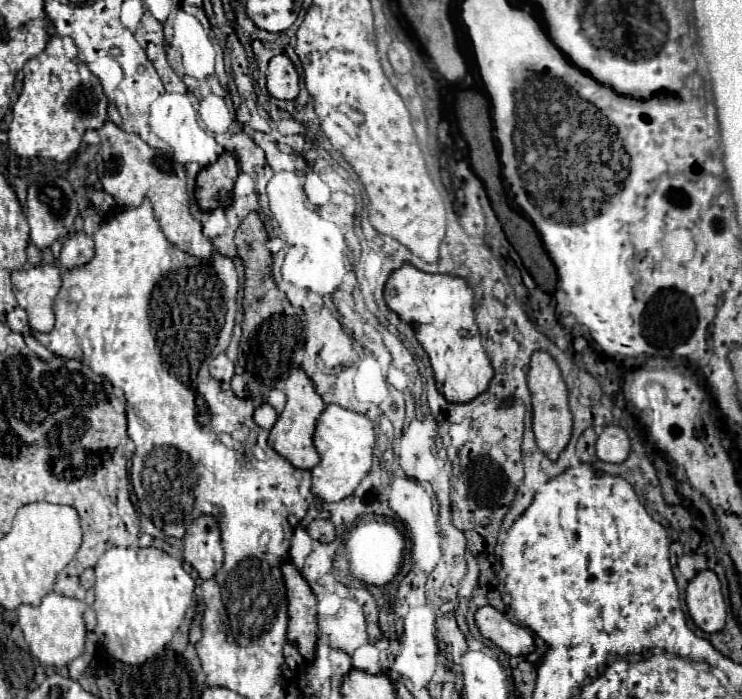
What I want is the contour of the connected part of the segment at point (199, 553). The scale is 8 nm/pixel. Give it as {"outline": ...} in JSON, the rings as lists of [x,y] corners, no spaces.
{"outline":[[[215,515],[197,517],[183,537],[183,557],[201,579],[211,579],[223,565],[221,527]]]}

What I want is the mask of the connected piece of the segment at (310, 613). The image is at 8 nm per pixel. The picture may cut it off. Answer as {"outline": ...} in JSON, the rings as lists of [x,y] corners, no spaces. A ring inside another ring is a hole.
{"outline":[[[283,565],[283,577],[287,585],[287,599],[289,599],[289,627],[287,639],[291,645],[299,649],[307,663],[315,659],[317,647],[317,611],[315,611],[315,595],[311,593],[307,581],[301,573],[291,565]]]}

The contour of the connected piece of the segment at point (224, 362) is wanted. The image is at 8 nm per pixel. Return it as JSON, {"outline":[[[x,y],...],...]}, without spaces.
{"outline":[[[221,353],[221,355],[217,355],[215,359],[213,359],[213,363],[211,363],[211,367],[209,367],[209,371],[211,371],[211,375],[215,377],[215,379],[219,379],[219,381],[225,381],[225,383],[229,383],[231,379],[233,379],[233,375],[235,375],[235,365],[227,359],[227,355],[225,353]]]}

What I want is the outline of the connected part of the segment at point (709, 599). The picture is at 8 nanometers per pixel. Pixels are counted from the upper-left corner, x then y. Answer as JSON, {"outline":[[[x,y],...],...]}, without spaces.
{"outline":[[[699,571],[695,579],[689,581],[685,603],[691,619],[705,633],[719,633],[725,627],[725,603],[713,571]]]}

